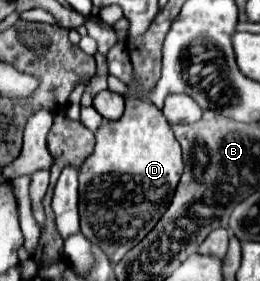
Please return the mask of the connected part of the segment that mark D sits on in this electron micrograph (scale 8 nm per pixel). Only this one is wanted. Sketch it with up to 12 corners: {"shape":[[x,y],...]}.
{"shape":[[125,100],[79,166],[81,232],[119,262],[169,208],[181,146]]}

